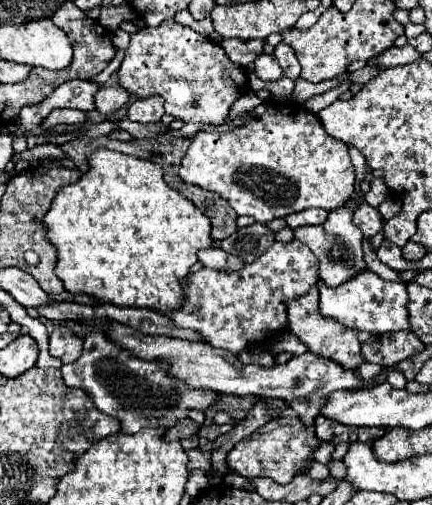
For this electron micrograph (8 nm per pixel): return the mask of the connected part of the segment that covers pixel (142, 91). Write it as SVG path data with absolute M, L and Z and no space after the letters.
M167 19L157 27L143 27L131 35L117 75L121 87L137 99L161 95L167 115L213 125L223 123L231 103L249 91L245 69L235 65L221 45L195 33L191 27L179 25L175 19Z

